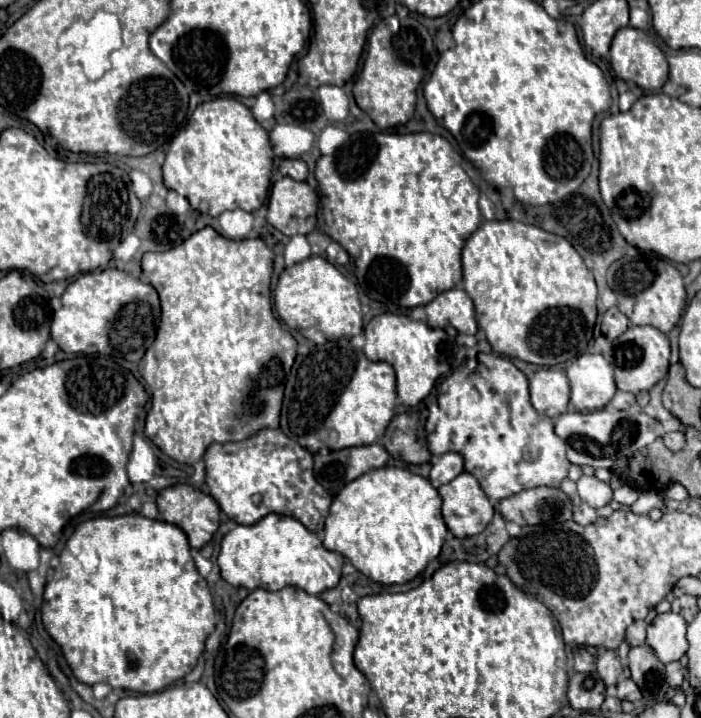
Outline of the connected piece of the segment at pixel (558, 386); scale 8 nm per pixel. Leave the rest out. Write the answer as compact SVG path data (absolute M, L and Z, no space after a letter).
M539 369L529 381L529 389L531 389L531 403L539 413L547 417L557 417L567 411L571 391L565 371Z

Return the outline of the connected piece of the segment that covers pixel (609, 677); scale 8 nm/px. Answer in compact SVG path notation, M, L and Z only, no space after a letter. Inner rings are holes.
M611 649L599 651L597 671L599 671L599 675L601 675L601 679L603 679L603 683L605 683L607 687L617 685L617 679L619 679L619 675L621 675L621 671L623 671L617 651L611 651Z

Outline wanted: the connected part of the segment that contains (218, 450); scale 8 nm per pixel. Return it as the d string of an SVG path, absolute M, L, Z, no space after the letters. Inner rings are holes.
M263 429L239 443L213 443L205 451L205 483L221 511L239 525L253 525L269 513L301 521L309 531L321 533L331 493L313 475L313 457L281 429Z

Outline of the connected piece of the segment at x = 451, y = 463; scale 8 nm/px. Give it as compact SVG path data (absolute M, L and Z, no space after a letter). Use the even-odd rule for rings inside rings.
M445 453L431 463L431 471L427 475L427 481L439 489L441 485L453 481L459 473L463 473L463 459L457 453Z

